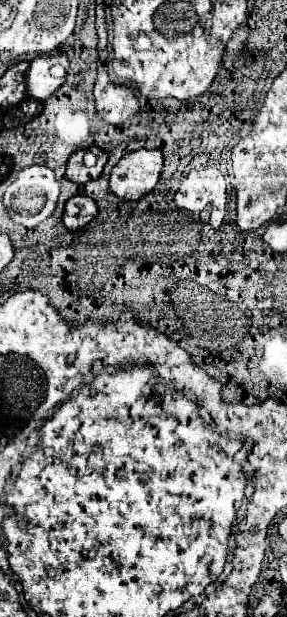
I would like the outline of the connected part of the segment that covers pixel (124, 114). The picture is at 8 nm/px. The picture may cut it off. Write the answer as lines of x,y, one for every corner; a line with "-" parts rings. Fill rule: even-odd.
98,69
98,81
94,87
98,117
106,123
122,125
140,111
140,101
132,89
124,85
114,85
106,69

